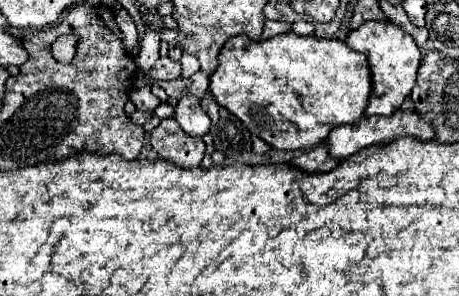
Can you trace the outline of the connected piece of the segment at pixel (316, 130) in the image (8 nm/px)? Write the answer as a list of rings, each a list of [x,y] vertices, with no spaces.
[[[286,32],[270,40],[250,40],[248,36],[230,38],[220,50],[220,66],[210,76],[210,92],[216,102],[238,116],[244,126],[278,150],[302,150],[322,144],[332,128],[356,122],[368,104],[372,76],[362,52],[354,52],[342,40],[322,40]]]

